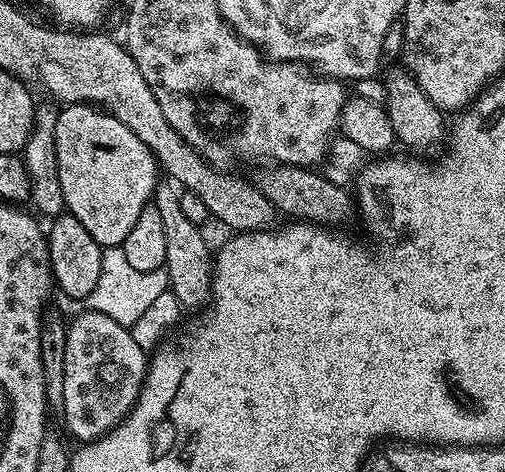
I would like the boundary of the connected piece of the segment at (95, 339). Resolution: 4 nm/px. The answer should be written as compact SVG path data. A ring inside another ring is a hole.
M86 309L66 329L63 422L78 443L93 442L129 415L145 383L147 351L132 339L130 327Z

